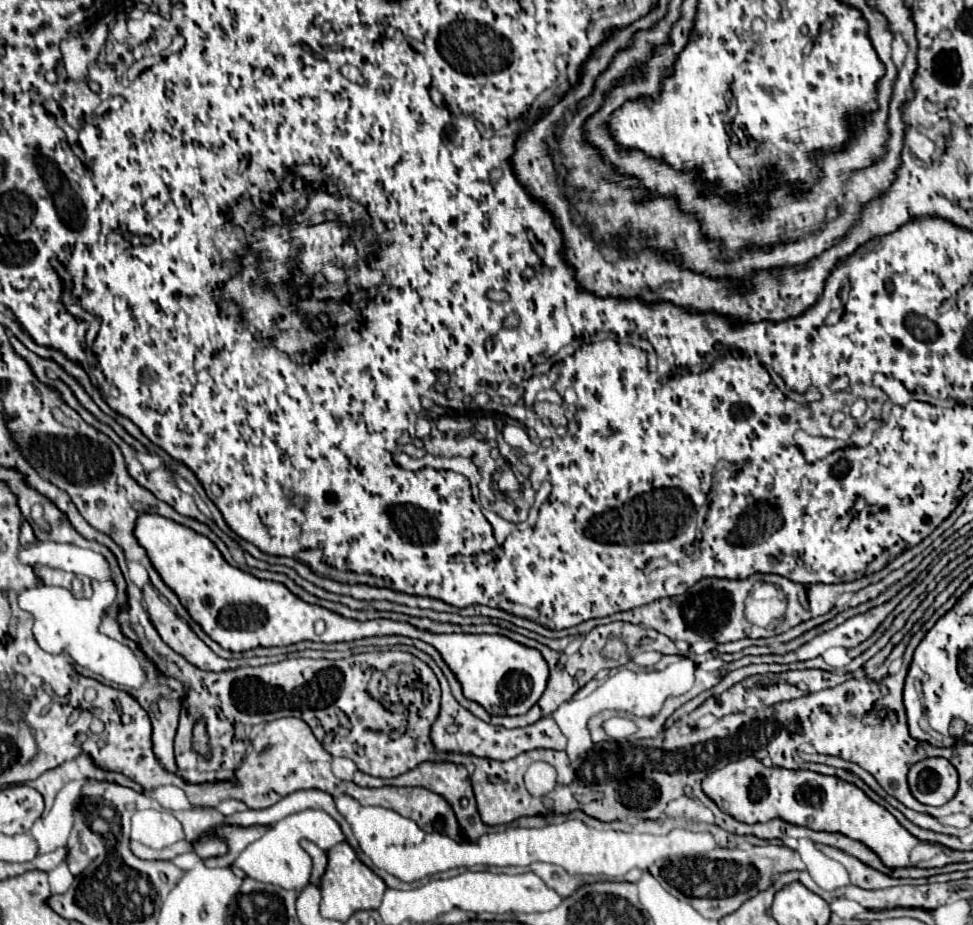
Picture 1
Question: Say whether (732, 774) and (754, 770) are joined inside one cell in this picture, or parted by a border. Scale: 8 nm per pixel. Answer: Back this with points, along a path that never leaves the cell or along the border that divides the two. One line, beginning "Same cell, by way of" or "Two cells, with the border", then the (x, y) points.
Same cell, by way of (732, 768)

